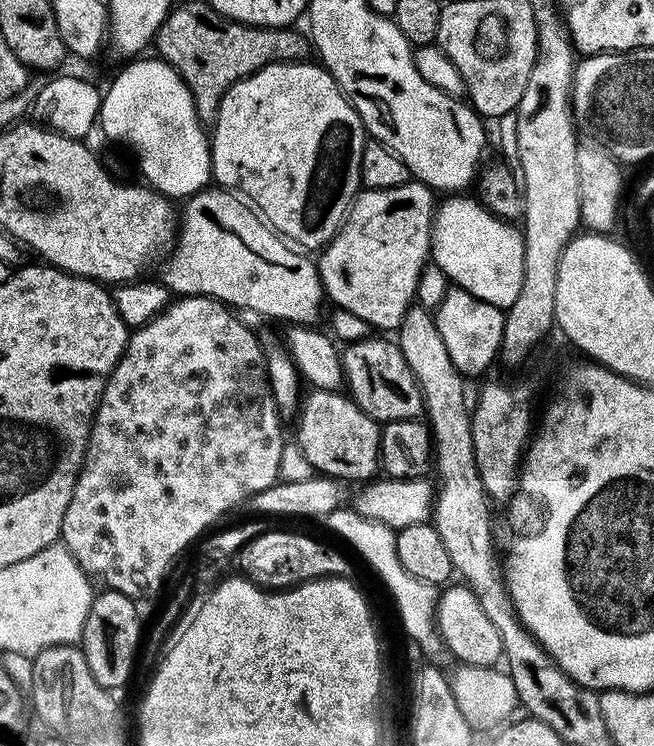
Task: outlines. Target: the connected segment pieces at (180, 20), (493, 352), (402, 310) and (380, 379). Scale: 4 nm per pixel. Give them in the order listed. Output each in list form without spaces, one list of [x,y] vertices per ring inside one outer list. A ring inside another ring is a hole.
[[[207,2],[177,3],[156,31],[154,48],[160,51],[159,59],[165,60],[186,82],[201,124],[211,126],[216,123],[220,103],[230,86],[267,64],[291,64],[307,57],[304,55],[310,52],[309,37],[296,30],[292,26],[258,28],[255,24],[240,24],[218,14]]]
[[[457,286],[449,287],[446,298],[442,298],[440,307],[435,309],[434,319],[442,342],[450,354],[450,362],[465,377],[471,378],[484,372],[500,355],[500,344],[503,342],[503,324],[505,313],[485,301],[480,301],[474,294]]]
[[[415,178],[397,188],[361,191],[348,209],[348,215],[344,217],[344,224],[336,232],[336,237],[319,253],[318,267],[325,297],[335,307],[344,308],[364,319],[373,329],[399,329],[402,318],[416,299],[418,278],[430,260],[432,221],[437,207],[438,200],[433,189]]]
[[[371,334],[364,340],[349,343],[340,361],[344,367],[347,395],[361,410],[377,422],[415,420],[423,413],[424,399],[418,382],[402,358],[402,350],[395,339],[383,340],[383,335]]]

